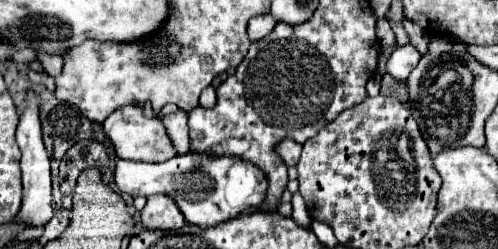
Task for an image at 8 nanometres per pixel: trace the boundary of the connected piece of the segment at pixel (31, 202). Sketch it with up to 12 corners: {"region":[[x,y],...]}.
{"region":[[28,92],[16,128],[30,226],[52,218],[50,158],[42,142],[40,94]]}

